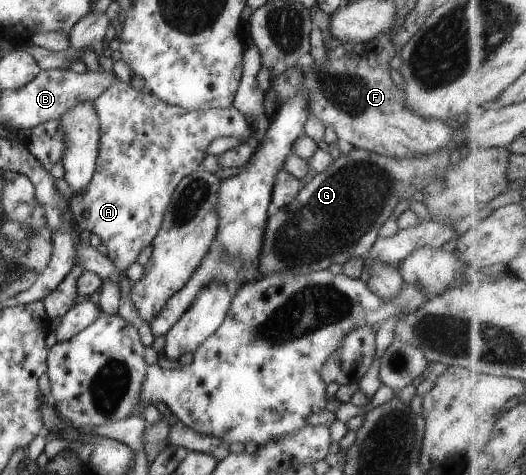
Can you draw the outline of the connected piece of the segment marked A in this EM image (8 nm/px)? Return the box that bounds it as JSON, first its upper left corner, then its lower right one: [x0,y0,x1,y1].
[68,81,252,274]

